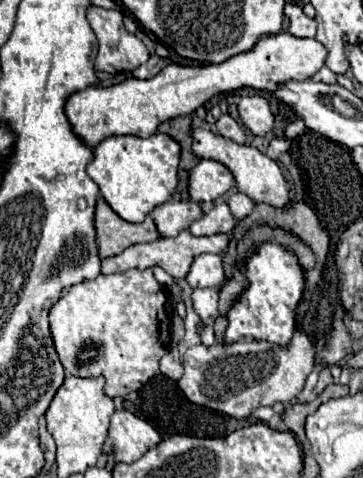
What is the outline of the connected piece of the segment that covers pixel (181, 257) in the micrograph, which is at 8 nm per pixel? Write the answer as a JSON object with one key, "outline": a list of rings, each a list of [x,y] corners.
{"outline":[[[183,230],[175,238],[161,238],[161,240],[153,240],[153,242],[147,242],[147,244],[133,244],[133,246],[129,246],[127,250],[123,250],[117,256],[103,258],[101,260],[101,274],[117,274],[117,272],[125,272],[125,270],[131,270],[131,268],[145,270],[145,268],[161,266],[167,274],[171,274],[177,280],[177,278],[185,278],[187,276],[187,272],[191,268],[191,260],[195,256],[205,254],[205,252],[223,254],[227,250],[227,244],[229,244],[229,236],[227,234],[197,238],[197,236],[191,236],[191,232]]]}

